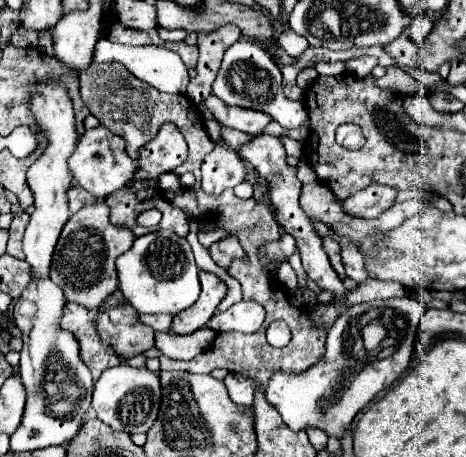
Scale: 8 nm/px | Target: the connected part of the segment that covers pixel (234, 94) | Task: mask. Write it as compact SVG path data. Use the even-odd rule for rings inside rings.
M239 40L225 52L223 64L219 68L219 74L213 82L213 86L211 86L211 92L219 100L223 100L227 106L253 108L253 110L269 114L283 128L299 128L307 120L307 110L301 102L289 100L283 94L281 80L283 78L281 78L279 66L271 60L271 56L257 42Z

